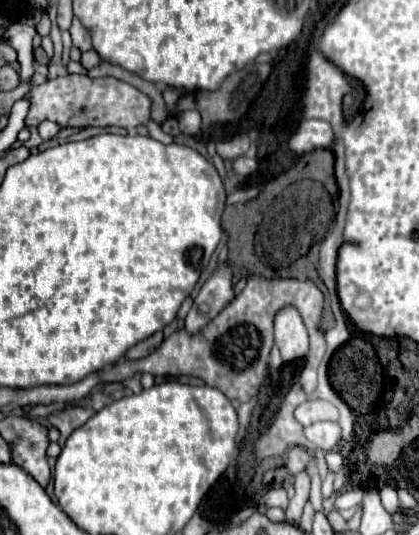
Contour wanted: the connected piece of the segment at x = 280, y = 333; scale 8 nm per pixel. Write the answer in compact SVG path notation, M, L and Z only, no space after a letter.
M293 305L283 307L275 315L275 345L279 347L283 361L295 361L307 355L307 329L299 311Z

